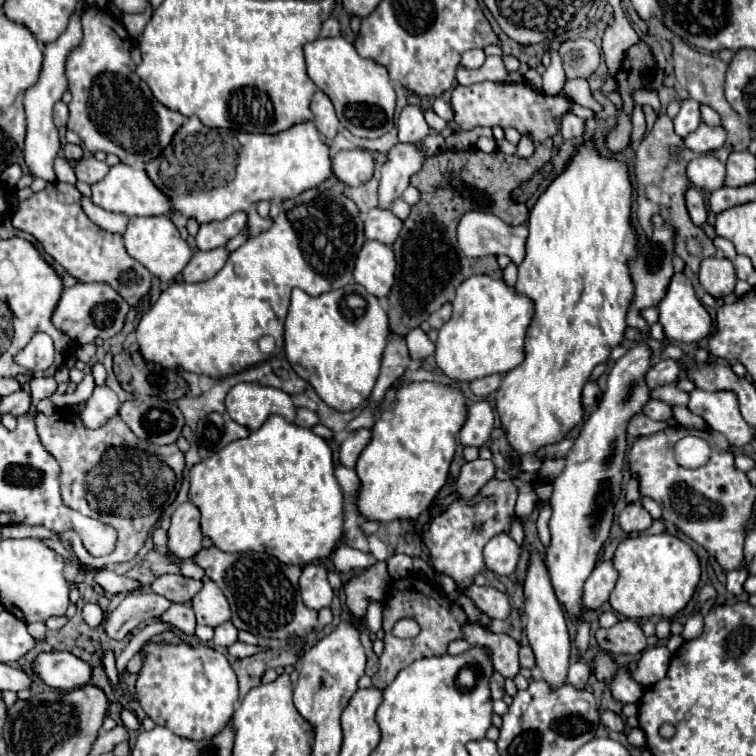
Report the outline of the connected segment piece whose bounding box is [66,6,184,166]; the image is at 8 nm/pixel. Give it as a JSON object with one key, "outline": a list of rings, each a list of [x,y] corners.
{"outline":[[[88,6],[82,14],[82,42],[68,54],[66,80],[72,100],[68,104],[70,118],[66,128],[80,134],[86,150],[92,154],[104,150],[116,154],[122,164],[142,166],[156,158],[160,148],[168,146],[174,132],[184,124],[184,116],[160,104],[148,84],[134,74],[130,58],[132,42],[124,26],[106,10]]]}

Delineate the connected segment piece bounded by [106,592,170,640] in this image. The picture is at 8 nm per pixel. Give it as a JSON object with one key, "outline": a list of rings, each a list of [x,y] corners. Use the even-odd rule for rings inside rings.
{"outline":[[[136,592],[122,600],[122,604],[108,616],[106,634],[114,640],[122,640],[140,622],[162,616],[170,608],[164,596],[154,592]]]}

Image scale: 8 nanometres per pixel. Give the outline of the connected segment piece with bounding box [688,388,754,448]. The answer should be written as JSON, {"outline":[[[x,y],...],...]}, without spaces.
{"outline":[[[692,390],[688,410],[702,416],[712,430],[718,430],[736,448],[748,444],[754,428],[742,418],[734,392],[704,392]]]}

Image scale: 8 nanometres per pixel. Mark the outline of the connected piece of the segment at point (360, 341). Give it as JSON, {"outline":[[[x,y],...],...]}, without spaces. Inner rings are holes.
{"outline":[[[348,284],[342,290],[332,290],[332,292],[316,296],[316,298],[308,296],[306,292],[302,292],[298,288],[292,292],[292,302],[290,302],[288,318],[286,318],[286,328],[284,328],[286,358],[288,358],[290,366],[294,368],[294,372],[302,380],[306,380],[330,408],[334,408],[338,412],[352,412],[362,402],[366,402],[366,398],[370,396],[370,392],[376,384],[378,372],[380,372],[386,336],[388,336],[388,316],[380,308],[378,300],[374,296],[370,296],[360,284]],[[350,294],[358,294],[360,298],[364,298],[366,308],[358,308],[358,310],[348,308],[346,296],[350,296]]]}

